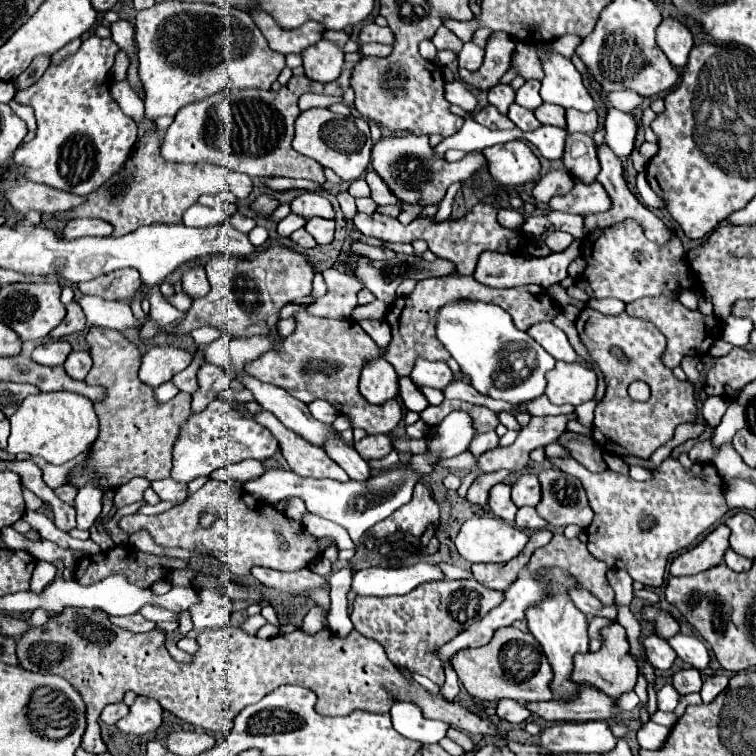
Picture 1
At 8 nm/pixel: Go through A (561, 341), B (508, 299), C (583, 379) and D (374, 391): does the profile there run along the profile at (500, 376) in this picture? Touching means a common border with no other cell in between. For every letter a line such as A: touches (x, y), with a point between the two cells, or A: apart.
A: touches (541, 345)
B: touches (507, 313)
C: touches (545, 378)
D: apart

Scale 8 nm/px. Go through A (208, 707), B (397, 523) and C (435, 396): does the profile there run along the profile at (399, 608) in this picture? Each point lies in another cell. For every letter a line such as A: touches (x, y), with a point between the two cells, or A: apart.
A: touches (383, 649)
B: apart
C: apart

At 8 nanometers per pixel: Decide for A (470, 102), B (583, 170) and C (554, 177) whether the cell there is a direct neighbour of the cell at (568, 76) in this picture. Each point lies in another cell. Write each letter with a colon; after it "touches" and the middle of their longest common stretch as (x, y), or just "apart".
A: apart
B: apart
C: apart

